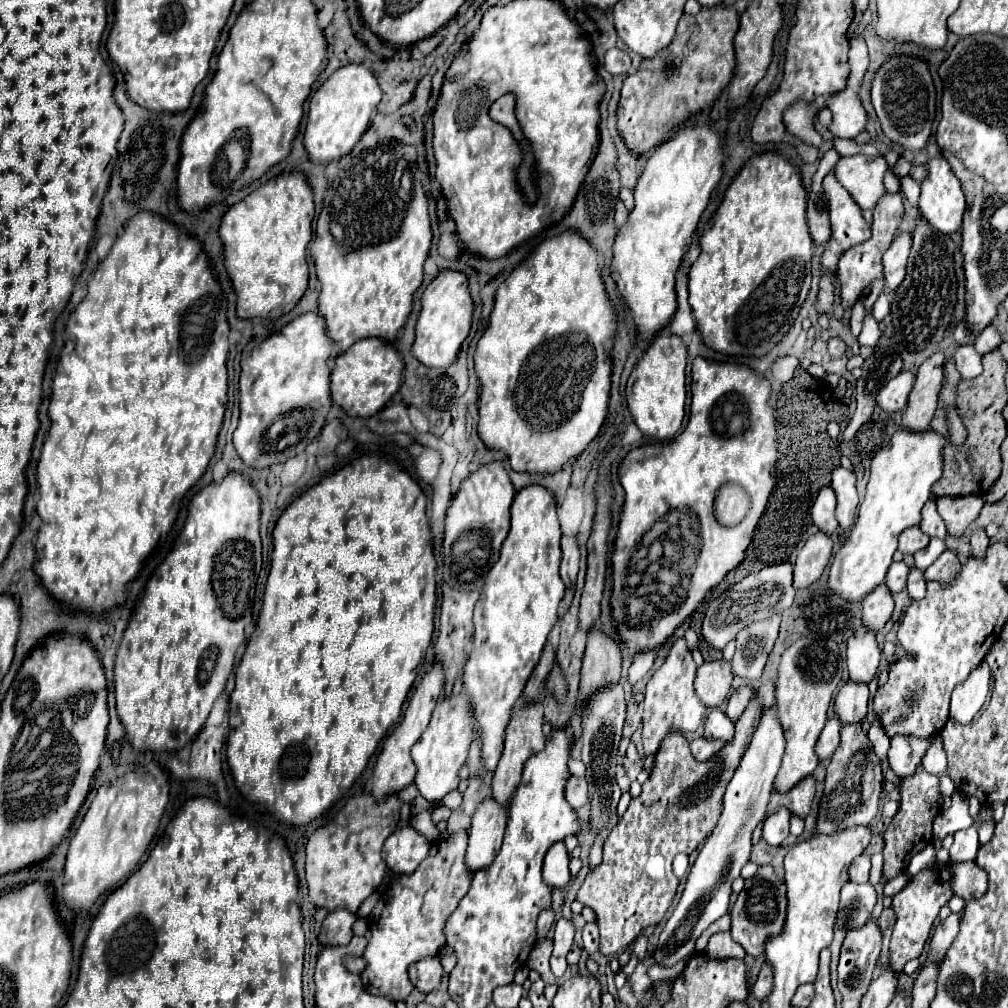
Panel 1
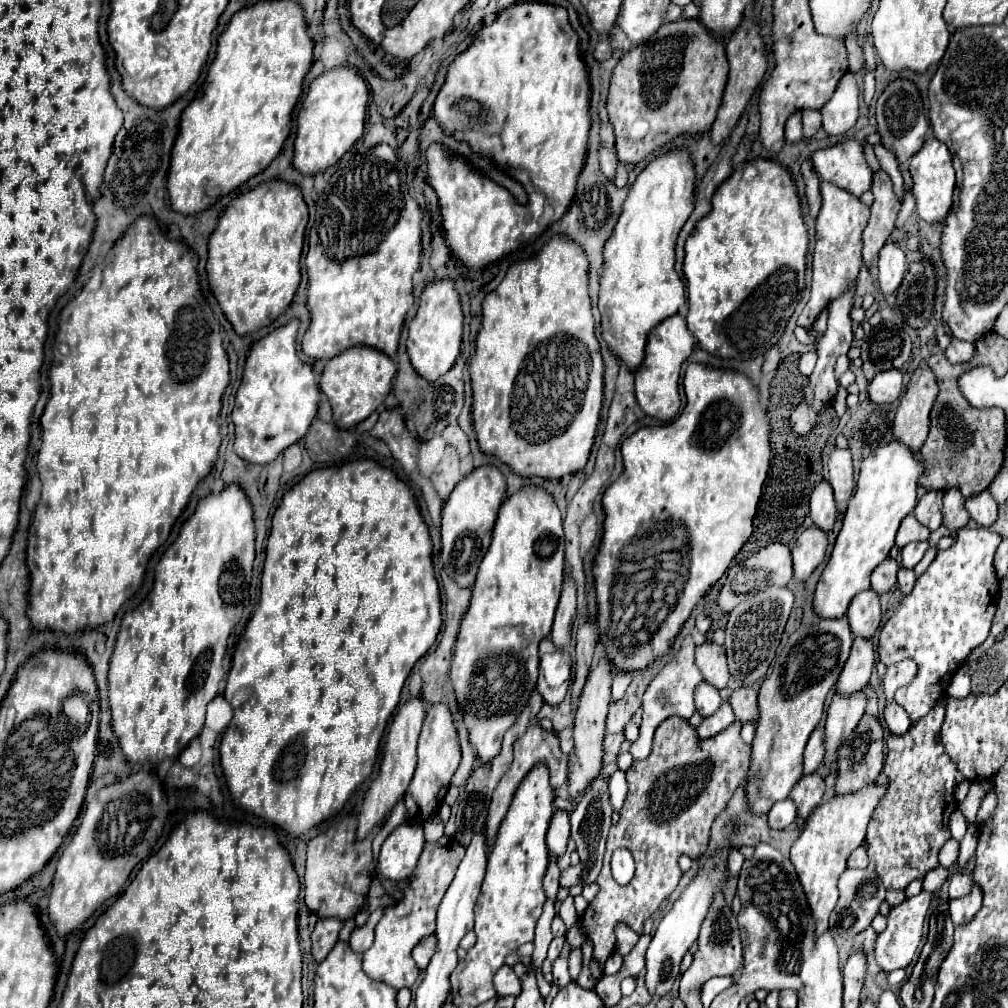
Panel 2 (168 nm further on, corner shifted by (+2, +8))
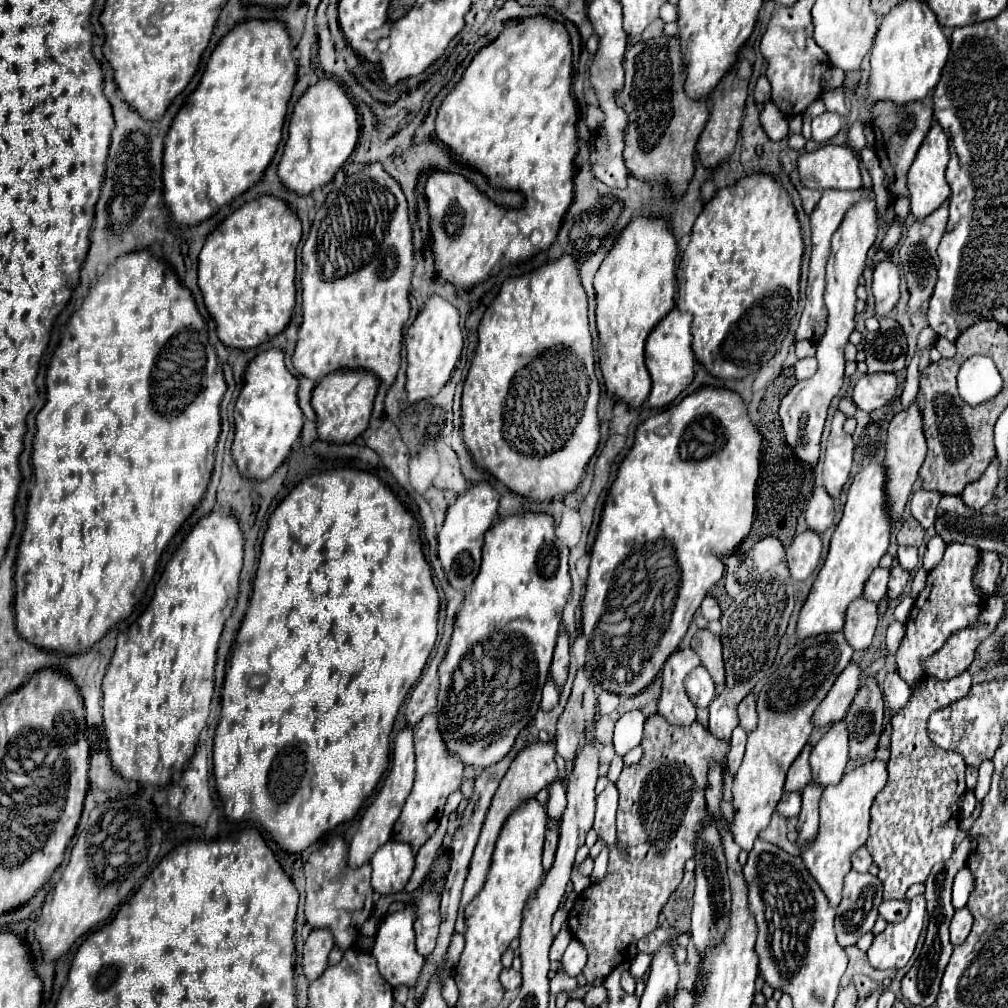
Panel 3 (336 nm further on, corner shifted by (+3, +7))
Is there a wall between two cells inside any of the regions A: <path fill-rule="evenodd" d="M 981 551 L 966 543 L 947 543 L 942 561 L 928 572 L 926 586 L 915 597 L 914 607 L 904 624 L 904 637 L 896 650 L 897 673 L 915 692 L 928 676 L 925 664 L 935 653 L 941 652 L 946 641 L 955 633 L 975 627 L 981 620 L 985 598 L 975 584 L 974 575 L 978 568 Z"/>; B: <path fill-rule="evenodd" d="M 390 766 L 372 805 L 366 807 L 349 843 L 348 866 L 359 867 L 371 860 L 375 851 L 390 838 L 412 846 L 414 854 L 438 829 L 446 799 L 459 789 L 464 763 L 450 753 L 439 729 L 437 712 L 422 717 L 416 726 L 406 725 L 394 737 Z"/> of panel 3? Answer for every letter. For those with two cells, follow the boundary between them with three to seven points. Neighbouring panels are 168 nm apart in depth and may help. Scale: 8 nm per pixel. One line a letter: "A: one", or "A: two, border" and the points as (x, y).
A: one
B: two, border (413, 726), (414, 778), (411, 789), (393, 824), (392, 836)

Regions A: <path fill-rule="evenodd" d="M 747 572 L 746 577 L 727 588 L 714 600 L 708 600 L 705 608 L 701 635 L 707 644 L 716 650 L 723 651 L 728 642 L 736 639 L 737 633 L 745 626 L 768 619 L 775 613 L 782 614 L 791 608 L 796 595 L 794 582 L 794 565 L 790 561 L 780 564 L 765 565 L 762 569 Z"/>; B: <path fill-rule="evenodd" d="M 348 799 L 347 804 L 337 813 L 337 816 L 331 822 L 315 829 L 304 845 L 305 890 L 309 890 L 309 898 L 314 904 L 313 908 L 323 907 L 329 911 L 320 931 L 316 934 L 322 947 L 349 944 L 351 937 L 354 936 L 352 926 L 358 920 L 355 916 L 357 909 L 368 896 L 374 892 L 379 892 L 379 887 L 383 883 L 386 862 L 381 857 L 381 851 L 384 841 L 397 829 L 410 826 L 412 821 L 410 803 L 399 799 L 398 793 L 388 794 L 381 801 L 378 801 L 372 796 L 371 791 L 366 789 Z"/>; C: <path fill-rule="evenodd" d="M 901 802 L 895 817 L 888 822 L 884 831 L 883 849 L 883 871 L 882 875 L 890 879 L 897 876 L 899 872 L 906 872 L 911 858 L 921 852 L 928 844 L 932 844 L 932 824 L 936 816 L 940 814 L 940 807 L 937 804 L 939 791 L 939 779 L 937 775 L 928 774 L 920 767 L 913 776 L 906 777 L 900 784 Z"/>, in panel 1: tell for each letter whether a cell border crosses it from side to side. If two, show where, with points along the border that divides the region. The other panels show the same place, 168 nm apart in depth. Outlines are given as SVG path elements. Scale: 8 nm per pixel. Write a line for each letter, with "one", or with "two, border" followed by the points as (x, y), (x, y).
A: one
B: two, border (329, 912), (336, 907), (345, 907), (354, 913)
C: one

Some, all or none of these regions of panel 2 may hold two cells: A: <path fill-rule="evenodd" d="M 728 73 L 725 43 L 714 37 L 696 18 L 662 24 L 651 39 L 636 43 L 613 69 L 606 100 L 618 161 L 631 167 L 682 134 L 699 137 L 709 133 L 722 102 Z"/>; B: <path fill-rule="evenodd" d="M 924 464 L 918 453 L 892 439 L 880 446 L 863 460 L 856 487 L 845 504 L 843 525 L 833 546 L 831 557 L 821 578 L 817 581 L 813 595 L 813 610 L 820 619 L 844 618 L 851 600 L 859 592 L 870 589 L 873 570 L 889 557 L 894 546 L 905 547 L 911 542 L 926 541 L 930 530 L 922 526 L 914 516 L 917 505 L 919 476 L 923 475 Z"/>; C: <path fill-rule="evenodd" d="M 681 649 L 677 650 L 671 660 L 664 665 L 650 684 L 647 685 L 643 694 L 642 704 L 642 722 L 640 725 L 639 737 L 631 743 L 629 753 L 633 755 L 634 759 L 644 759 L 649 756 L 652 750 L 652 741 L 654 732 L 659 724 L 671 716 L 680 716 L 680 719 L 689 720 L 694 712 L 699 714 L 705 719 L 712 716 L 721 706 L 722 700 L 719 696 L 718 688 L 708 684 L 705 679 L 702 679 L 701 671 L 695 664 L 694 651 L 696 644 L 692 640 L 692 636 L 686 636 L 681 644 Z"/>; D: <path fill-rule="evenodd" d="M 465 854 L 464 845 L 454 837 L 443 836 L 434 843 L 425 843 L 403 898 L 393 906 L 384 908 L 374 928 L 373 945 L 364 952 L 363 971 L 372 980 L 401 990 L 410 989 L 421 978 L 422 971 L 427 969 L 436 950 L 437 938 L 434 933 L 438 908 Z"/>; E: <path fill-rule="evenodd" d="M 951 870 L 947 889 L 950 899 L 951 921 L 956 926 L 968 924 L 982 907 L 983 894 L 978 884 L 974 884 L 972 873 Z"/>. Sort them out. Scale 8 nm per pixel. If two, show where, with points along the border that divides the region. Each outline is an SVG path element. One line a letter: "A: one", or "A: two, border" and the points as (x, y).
A: one
B: two, border (913, 513), (911, 512), (898, 525), (895, 535), (896, 544)
C: two, border (701, 678), (694, 687), (693, 693), (696, 711)
D: two, border (433, 934), (431, 933), (423, 937), (411, 950), (412, 959), (421, 971)
E: two, border (974, 884), (966, 895), (950, 899)

